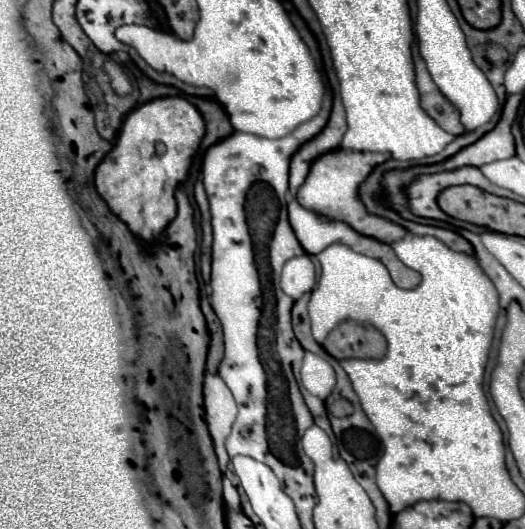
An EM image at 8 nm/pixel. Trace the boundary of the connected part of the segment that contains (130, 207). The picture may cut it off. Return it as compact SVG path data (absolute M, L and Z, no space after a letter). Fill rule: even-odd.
M180 96L156 98L138 106L128 114L114 148L98 164L94 176L98 194L106 200L112 214L118 216L130 228L130 232L142 240L144 248L150 248L156 240L164 240L164 230L168 228L168 222L176 218L174 194L178 184L182 184L188 178L192 156L196 154L202 136L204 136L204 118L194 104L190 104ZM158 144L164 146L164 152L158 152Z

